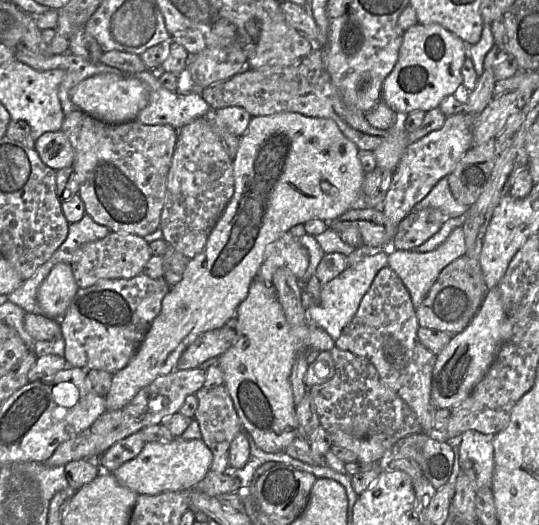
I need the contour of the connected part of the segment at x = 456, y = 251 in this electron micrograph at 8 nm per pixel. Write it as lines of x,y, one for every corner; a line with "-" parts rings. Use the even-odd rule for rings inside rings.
462,227
455,228
441,245
430,252
422,253
416,250
399,250
391,248
387,250
387,253
388,267
402,280
409,291
413,306
417,308
425,299
440,272
454,260
465,256
466,244
464,231

